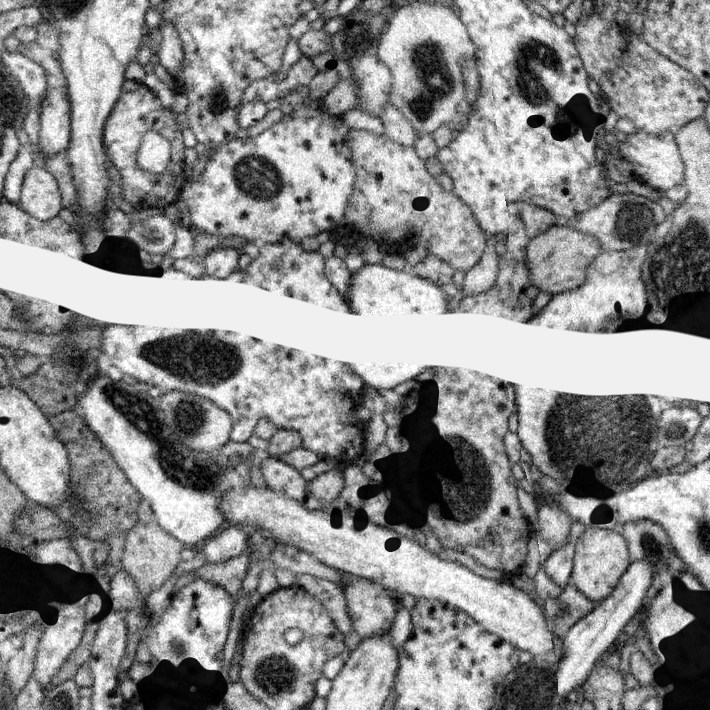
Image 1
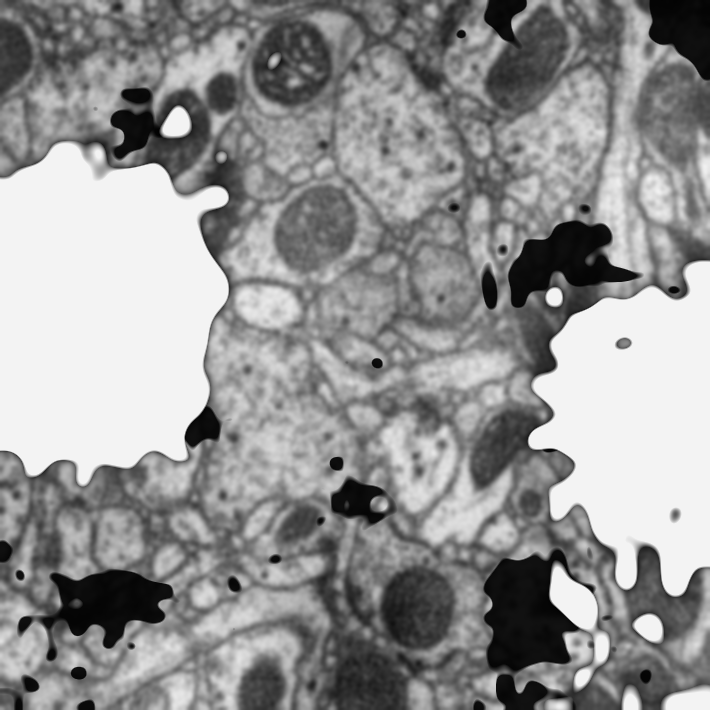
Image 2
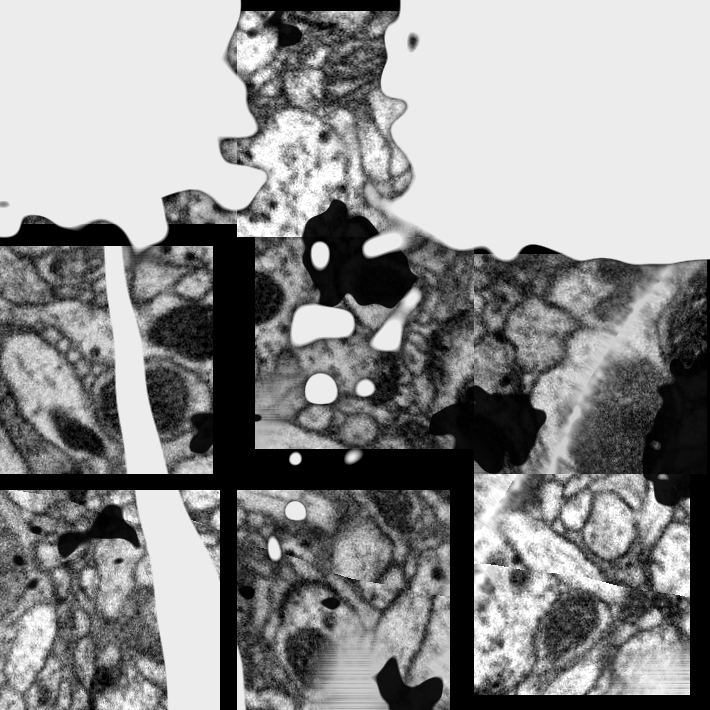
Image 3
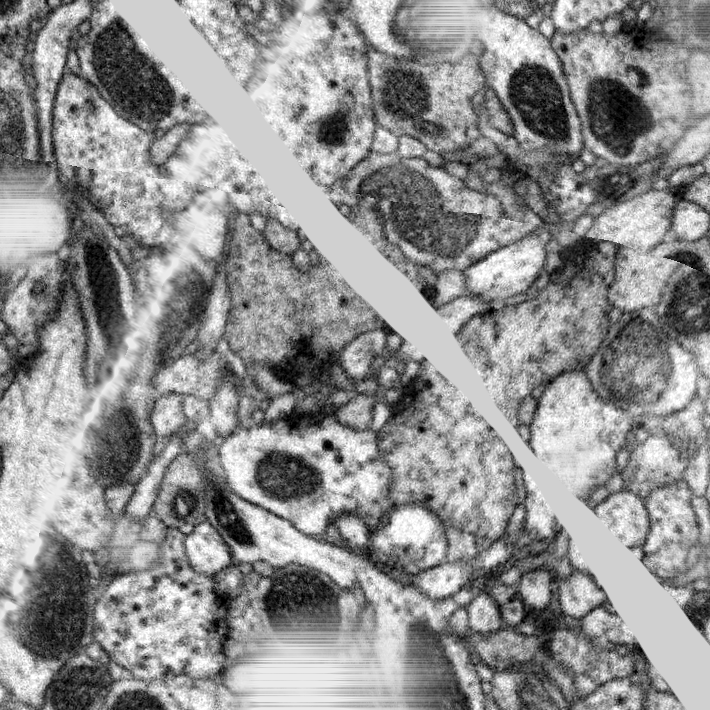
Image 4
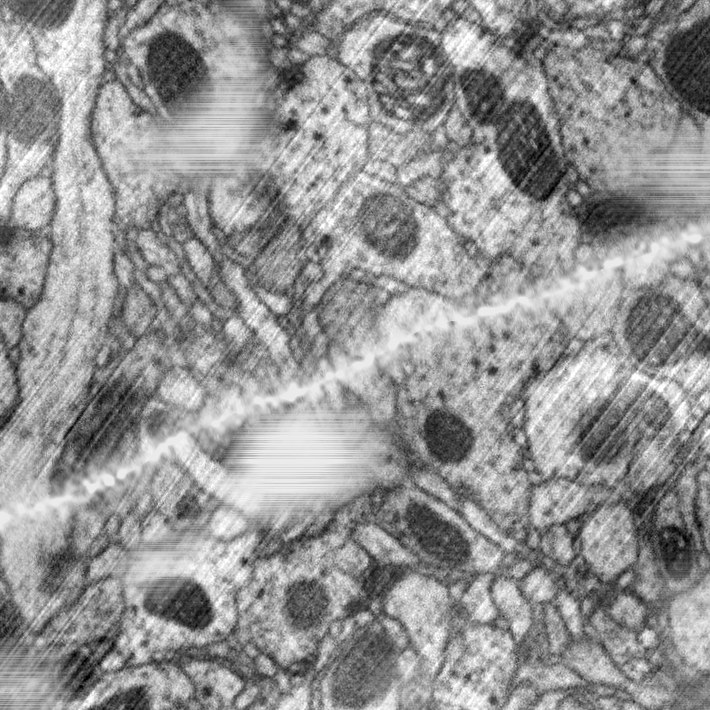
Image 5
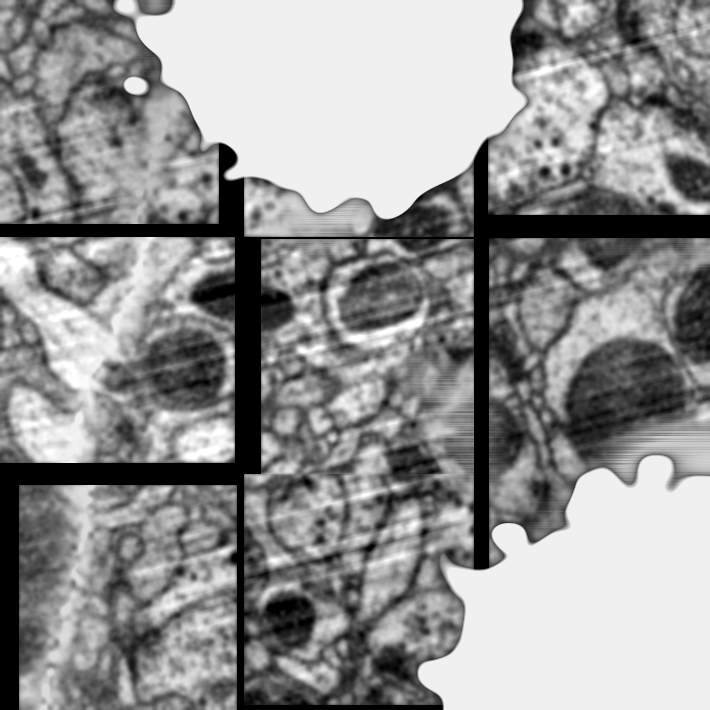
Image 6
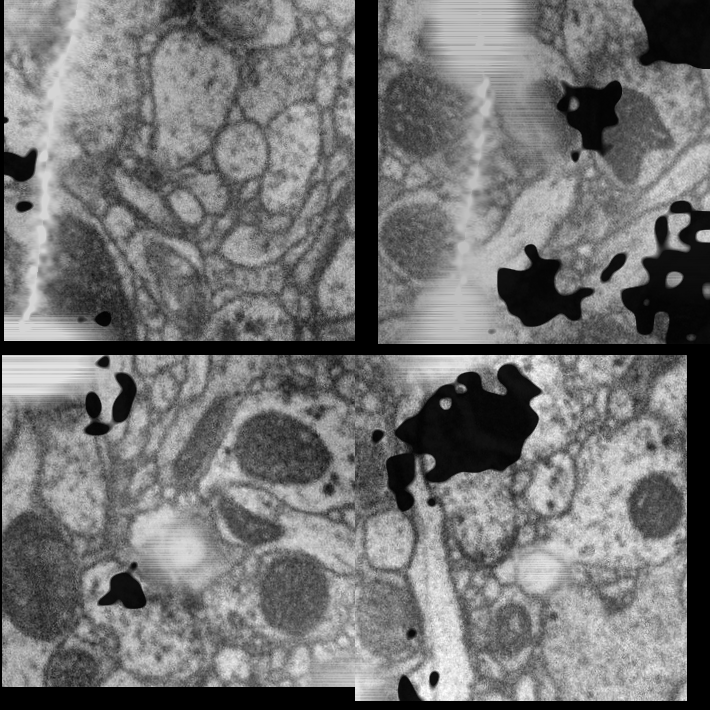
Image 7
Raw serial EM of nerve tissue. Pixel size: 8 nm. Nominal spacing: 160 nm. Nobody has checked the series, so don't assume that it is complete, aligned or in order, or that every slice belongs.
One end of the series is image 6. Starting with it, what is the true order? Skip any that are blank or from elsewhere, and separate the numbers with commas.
6, 3, 1, 5, 2, 4, 7

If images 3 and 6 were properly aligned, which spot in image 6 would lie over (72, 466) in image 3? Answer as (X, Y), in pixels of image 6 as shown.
(133, 427)

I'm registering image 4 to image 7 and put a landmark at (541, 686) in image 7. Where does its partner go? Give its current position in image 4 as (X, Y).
(209, 347)

